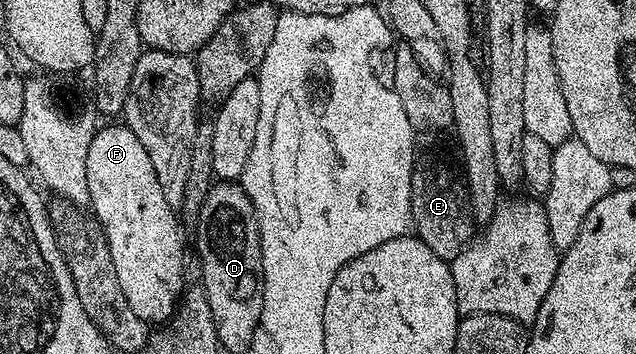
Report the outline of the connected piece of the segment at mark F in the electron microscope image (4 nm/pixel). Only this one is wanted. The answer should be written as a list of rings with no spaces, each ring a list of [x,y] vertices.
[[[109,123],[106,129],[98,128],[87,150],[86,177],[87,191],[89,192],[87,201],[88,204],[93,204],[94,214],[92,213],[92,216],[95,221],[95,216],[97,216],[97,221],[101,224],[102,231],[105,232],[104,244],[111,251],[111,263],[115,263],[115,275],[119,275],[119,287],[123,287],[123,295],[127,295],[127,303],[131,303],[131,311],[135,311],[135,315],[146,323],[164,323],[168,321],[177,310],[177,306],[187,288],[187,280],[185,281],[185,245],[181,242],[181,229],[177,226],[177,221],[179,222],[178,214],[167,203],[163,190],[159,187],[159,179],[155,179],[155,167],[151,167],[151,159],[147,156],[147,151],[143,151],[143,143],[139,143],[139,139],[135,139],[135,131],[125,128],[124,124],[121,123]]]

